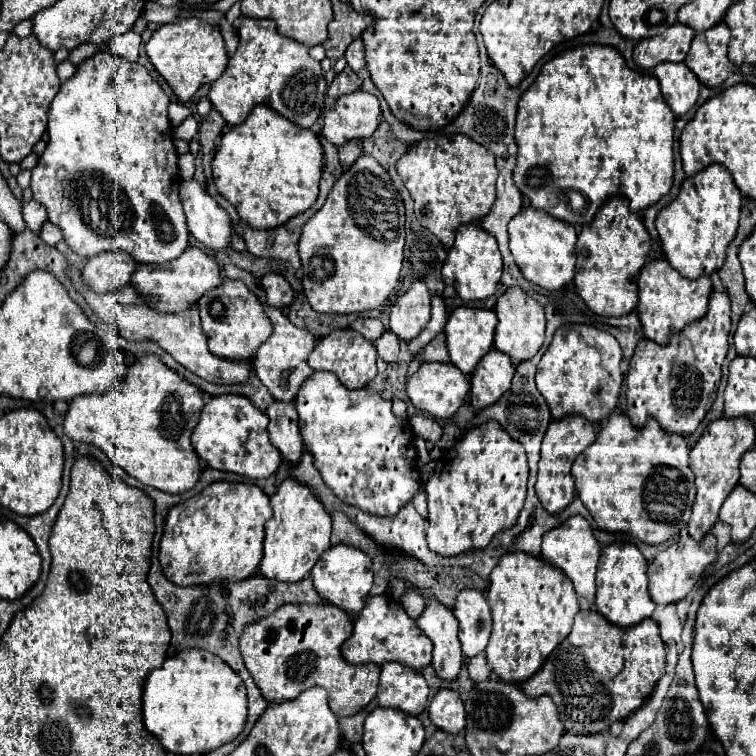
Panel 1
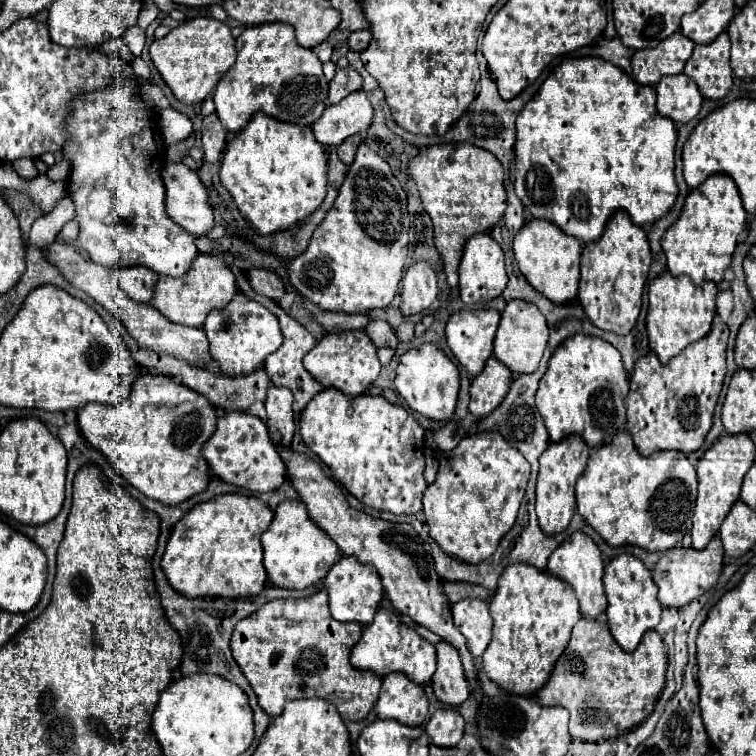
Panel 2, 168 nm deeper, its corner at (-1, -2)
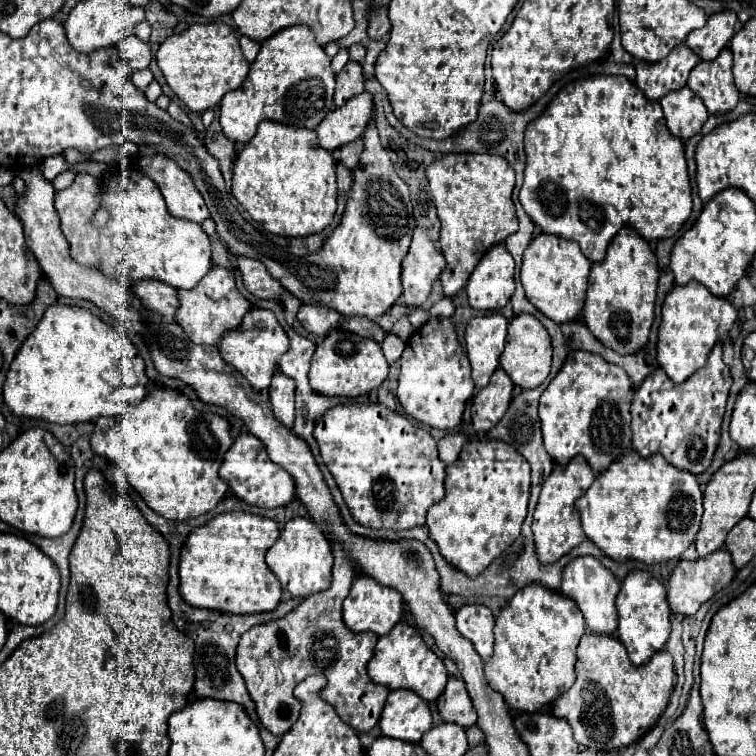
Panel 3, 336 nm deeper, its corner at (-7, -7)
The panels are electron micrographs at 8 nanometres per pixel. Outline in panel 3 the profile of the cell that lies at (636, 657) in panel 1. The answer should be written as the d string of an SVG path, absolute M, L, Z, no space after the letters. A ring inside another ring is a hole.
M587 633L577 655L577 679L551 709L555 717L567 719L579 745L595 751L613 751L629 747L655 727L675 687L673 657L667 651L655 653L643 667L635 667L617 637Z

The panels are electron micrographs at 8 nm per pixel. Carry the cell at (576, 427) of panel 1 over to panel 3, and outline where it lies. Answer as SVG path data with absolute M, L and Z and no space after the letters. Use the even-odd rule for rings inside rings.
M575 457L567 467L555 465L553 473L547 477L547 483L543 483L539 503L533 513L533 525L531 525L531 531L535 537L535 553L543 565L555 563L559 557L567 555L571 549L575 549L585 539L575 501L585 495L593 479L595 479L595 473L585 463L585 459Z

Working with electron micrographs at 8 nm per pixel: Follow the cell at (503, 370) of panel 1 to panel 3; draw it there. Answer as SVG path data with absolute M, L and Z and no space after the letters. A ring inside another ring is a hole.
M497 369L487 387L471 403L471 421L475 431L491 431L505 415L513 397L513 383L503 369Z

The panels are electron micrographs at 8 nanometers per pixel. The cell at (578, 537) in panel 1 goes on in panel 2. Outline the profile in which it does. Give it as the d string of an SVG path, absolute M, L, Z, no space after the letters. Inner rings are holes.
M575 532L571 534L569 540L565 540L559 548L553 550L553 554L549 556L549 564L547 564L547 570L553 574L553 576L559 576L561 580L569 582L579 598L579 606L581 606L581 612L585 616L599 616L601 612L605 612L607 608L607 598L605 598L605 592L603 592L603 556L601 556L601 550L597 548L597 544L585 536L583 532Z

